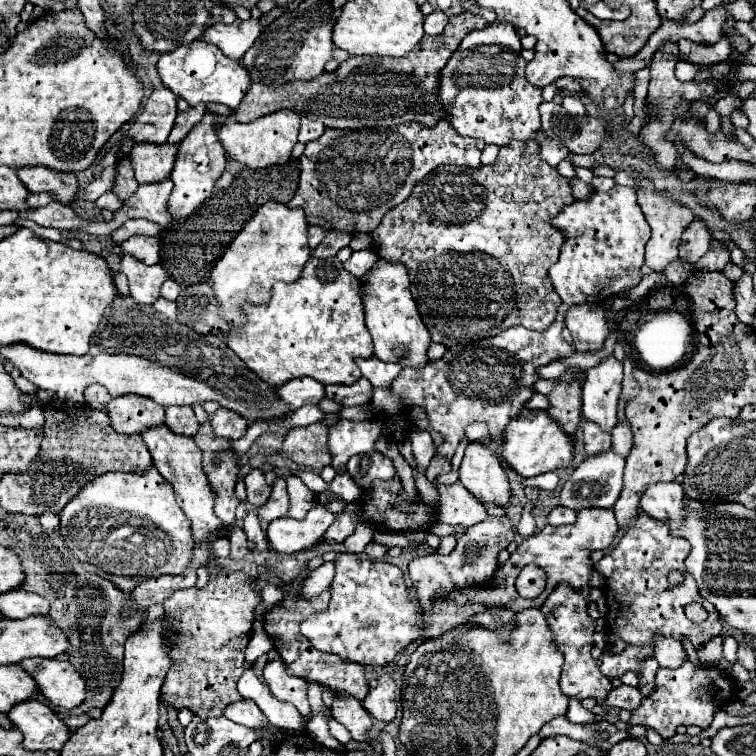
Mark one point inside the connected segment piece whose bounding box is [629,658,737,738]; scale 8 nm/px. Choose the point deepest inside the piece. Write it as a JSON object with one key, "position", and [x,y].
{"position":[690,695]}

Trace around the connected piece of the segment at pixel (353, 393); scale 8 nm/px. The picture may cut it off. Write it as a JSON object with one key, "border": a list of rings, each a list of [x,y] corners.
{"border":[[[359,378],[355,384],[351,386],[343,386],[343,384],[327,384],[325,386],[325,396],[331,398],[337,404],[343,406],[359,406],[371,400],[371,390],[373,386],[369,384],[369,380]]]}

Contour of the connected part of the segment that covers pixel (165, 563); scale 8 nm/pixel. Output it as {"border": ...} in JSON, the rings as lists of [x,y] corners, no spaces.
{"border":[[[147,468],[145,472],[109,472],[105,476],[97,476],[93,484],[85,484],[81,492],[65,504],[59,512],[61,524],[53,528],[61,540],[69,540],[69,544],[77,544],[81,548],[81,560],[89,560],[99,570],[107,574],[123,574],[123,576],[161,576],[161,574],[183,574],[193,558],[193,538],[191,524],[187,516],[175,502],[173,486],[157,472],[157,468]]]}

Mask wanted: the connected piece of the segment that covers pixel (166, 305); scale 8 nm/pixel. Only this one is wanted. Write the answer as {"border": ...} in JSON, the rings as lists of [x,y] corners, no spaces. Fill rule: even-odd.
{"border":[[[160,297],[159,300],[155,302],[154,309],[157,312],[160,312],[163,315],[167,316],[168,318],[176,317],[176,311],[177,311],[176,303],[166,300],[163,297]]]}

